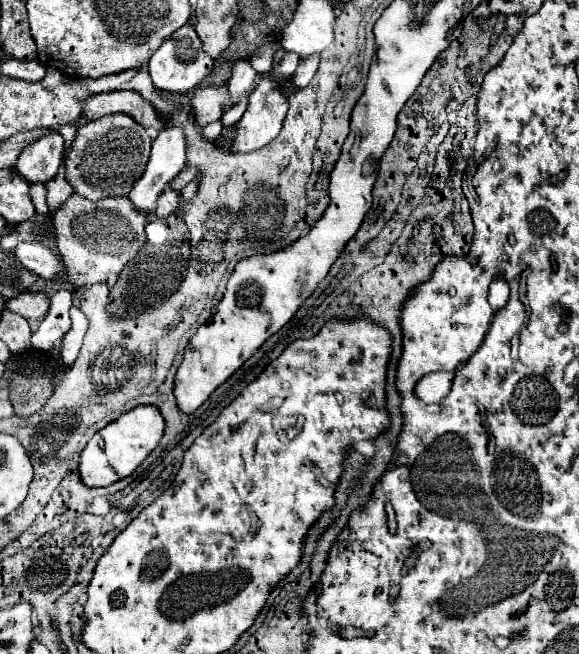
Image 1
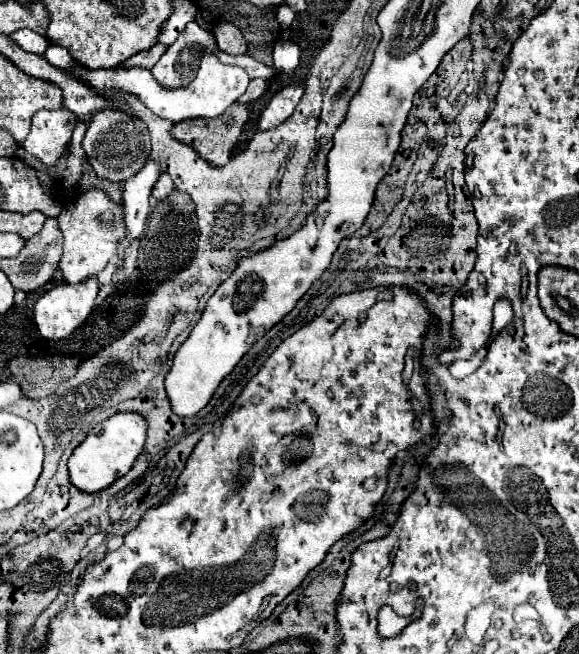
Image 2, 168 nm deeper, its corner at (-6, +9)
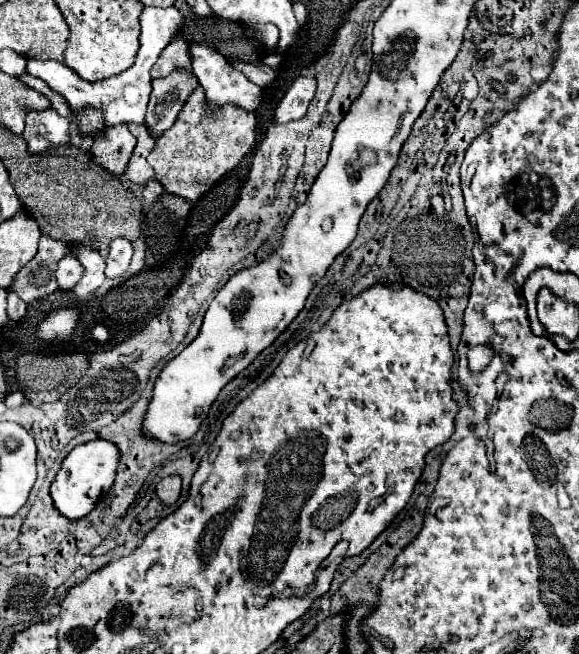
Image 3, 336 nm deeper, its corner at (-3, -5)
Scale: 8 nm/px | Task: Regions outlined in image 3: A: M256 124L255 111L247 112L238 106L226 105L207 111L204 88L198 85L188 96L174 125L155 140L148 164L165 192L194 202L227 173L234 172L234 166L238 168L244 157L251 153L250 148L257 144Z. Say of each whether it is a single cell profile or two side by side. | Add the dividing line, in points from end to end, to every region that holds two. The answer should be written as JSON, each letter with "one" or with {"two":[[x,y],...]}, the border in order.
{"A":"one"}

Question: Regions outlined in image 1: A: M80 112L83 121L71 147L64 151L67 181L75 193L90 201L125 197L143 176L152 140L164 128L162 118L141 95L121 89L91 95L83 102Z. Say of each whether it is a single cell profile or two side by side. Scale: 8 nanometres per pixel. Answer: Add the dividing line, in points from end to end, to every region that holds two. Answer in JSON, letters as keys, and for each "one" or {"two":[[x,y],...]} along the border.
{"A":{"two":[[83,121],[93,120],[104,114],[125,112],[140,124],[152,139]]}}

